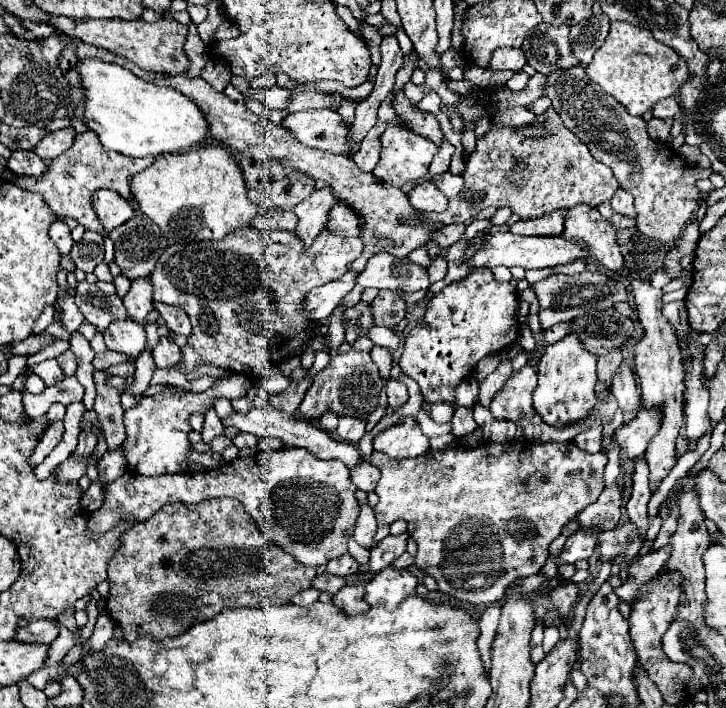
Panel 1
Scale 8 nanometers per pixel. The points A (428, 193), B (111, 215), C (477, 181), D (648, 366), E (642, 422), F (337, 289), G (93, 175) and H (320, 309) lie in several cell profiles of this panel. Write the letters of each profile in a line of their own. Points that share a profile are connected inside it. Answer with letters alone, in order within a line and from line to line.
A
B
C
D
E
F H
G

